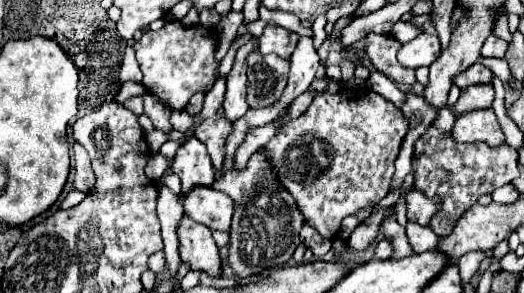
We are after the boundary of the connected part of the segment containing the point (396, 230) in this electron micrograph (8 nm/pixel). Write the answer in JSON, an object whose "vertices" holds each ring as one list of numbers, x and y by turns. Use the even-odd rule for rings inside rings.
{"vertices":[[395,217,385,219,381,229,383,229,385,237,391,239,391,243,393,243,393,249,395,249,393,259,401,259,401,257,407,257,407,255,413,253,409,241,407,241,407,235,405,235,405,227,401,227,401,225,395,221]]}

